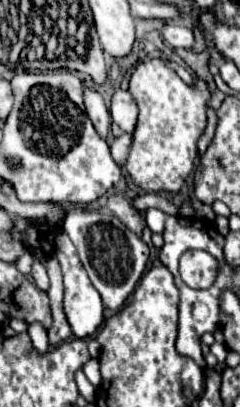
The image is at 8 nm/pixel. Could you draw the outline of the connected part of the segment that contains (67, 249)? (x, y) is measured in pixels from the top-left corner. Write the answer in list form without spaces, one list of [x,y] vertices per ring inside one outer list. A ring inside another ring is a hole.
[[[63,230],[57,232],[55,236],[55,256],[63,268],[63,278],[65,278],[65,314],[67,314],[67,320],[73,328],[73,334],[77,338],[91,338],[97,328],[103,324],[103,318],[105,318],[105,306],[101,302],[101,296],[99,292],[95,290],[95,286],[91,284],[87,272],[83,270],[83,264],[77,256],[77,250],[73,246],[73,242],[67,238],[67,234]]]

